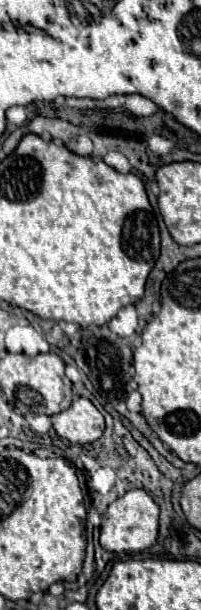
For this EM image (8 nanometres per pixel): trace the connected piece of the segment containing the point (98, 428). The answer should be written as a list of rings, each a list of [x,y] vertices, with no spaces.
[[[76,398],[70,408],[52,416],[52,426],[60,438],[72,444],[90,444],[102,436],[104,416],[90,400]]]

